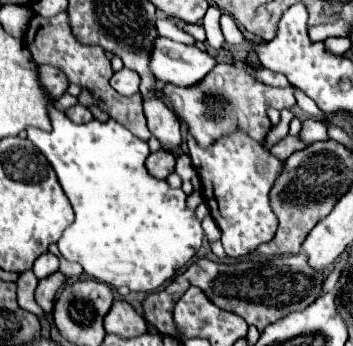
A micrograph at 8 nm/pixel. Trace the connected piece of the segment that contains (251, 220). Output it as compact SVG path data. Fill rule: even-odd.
M235 130L227 136L221 136L213 146L201 148L187 132L187 146L189 146L193 168L197 170L201 184L213 184L211 200L215 200L217 208L211 210L211 216L221 228L221 234L223 234L221 242L223 242L225 254L231 258L251 254L257 246L273 240L277 232L277 216L269 206L269 192L273 188L273 180L277 180L285 162L275 158L265 148L265 142L267 138L253 140L249 138L249 134ZM263 162L269 162L267 176L261 176L257 172L257 166Z

